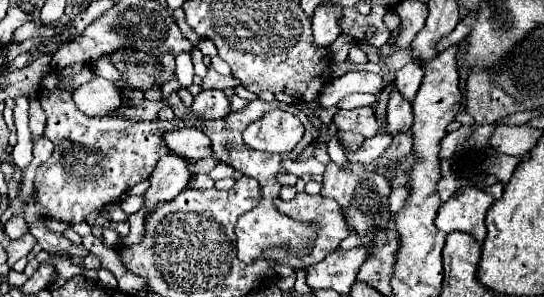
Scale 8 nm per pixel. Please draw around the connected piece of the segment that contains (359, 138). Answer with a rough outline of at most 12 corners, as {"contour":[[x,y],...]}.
{"contour":[[338,131],[342,146],[355,152],[364,141],[362,135]]}

